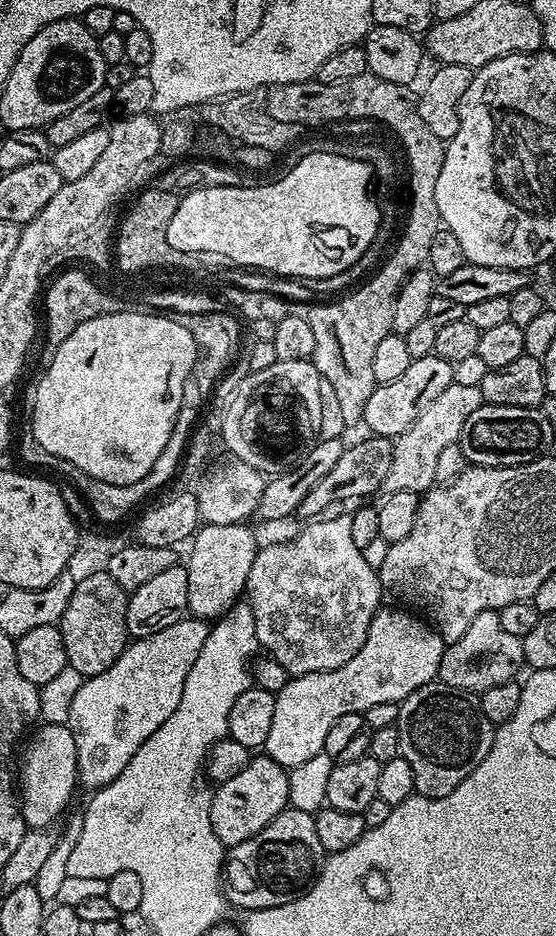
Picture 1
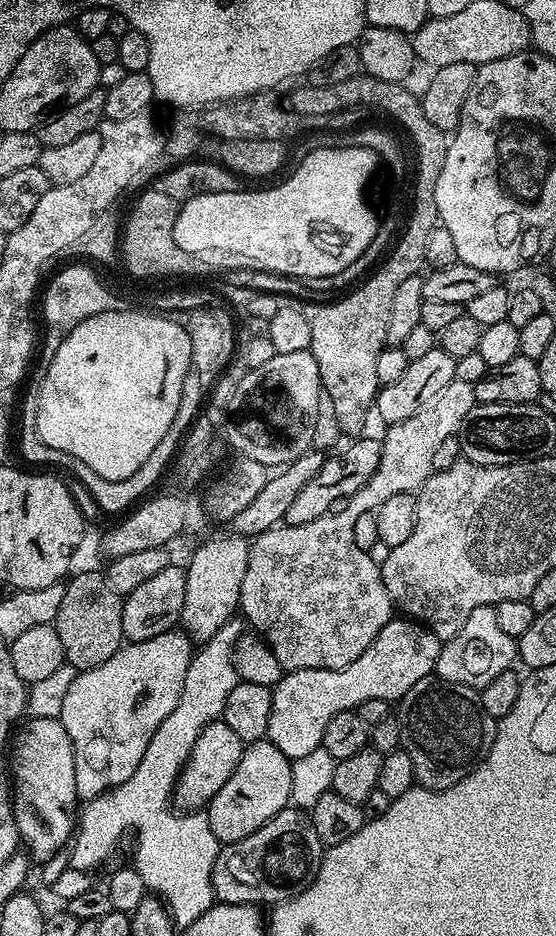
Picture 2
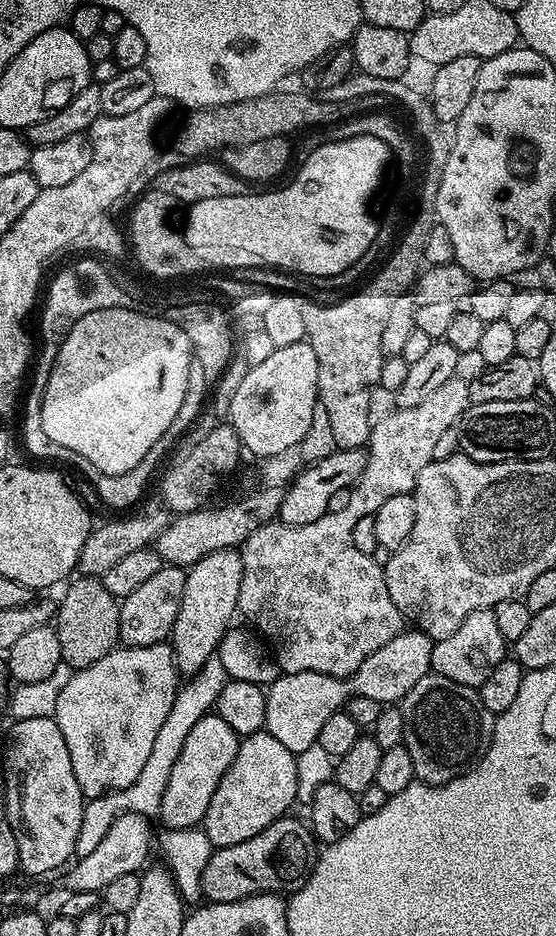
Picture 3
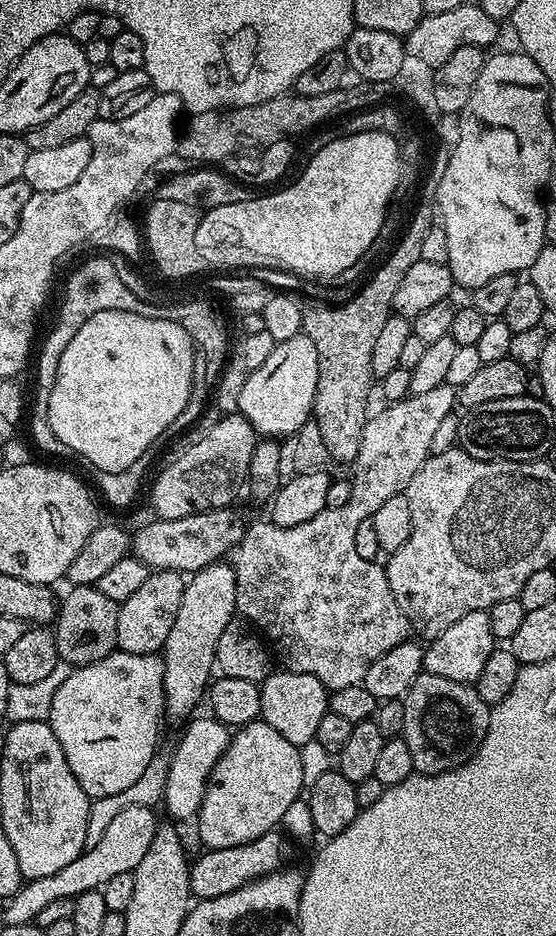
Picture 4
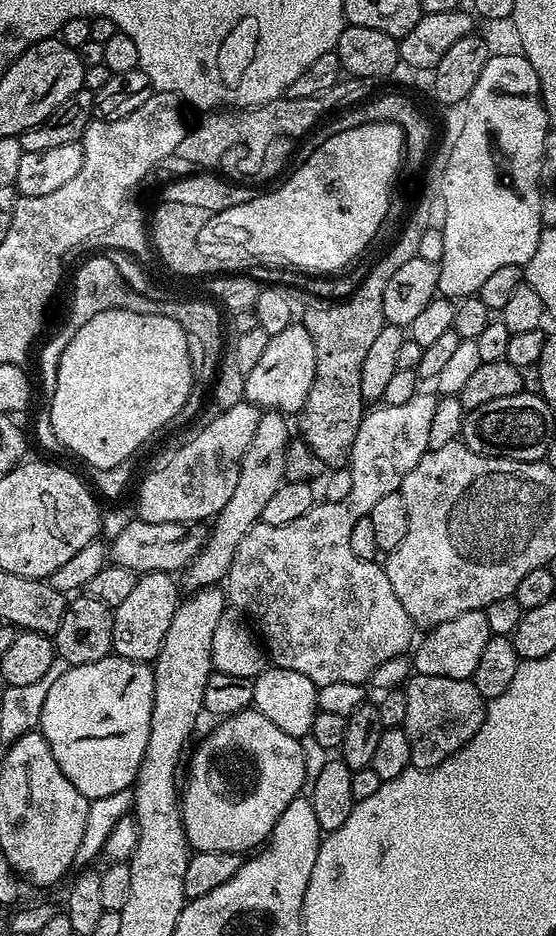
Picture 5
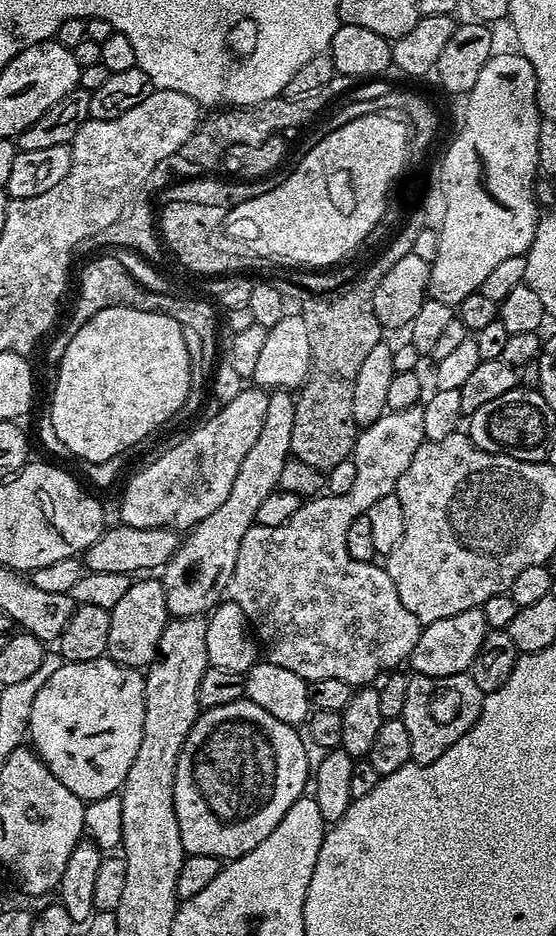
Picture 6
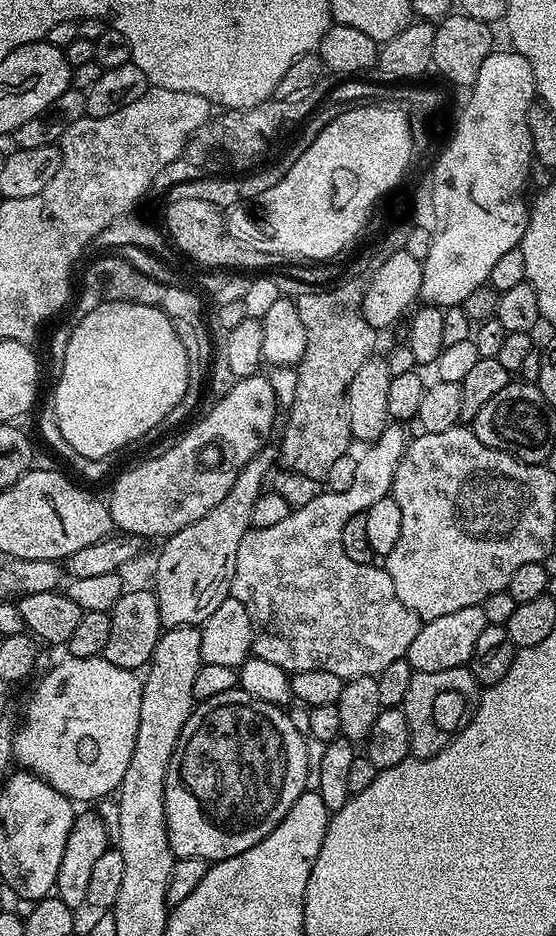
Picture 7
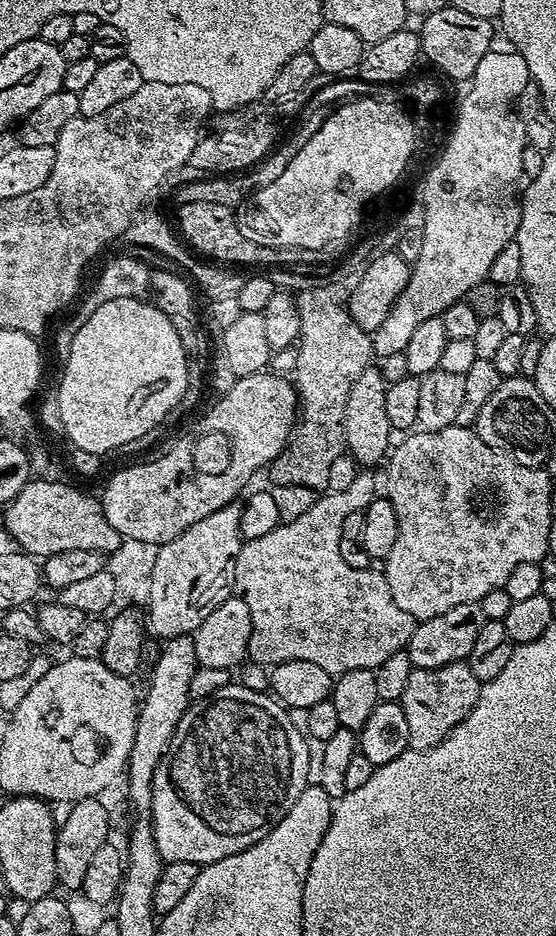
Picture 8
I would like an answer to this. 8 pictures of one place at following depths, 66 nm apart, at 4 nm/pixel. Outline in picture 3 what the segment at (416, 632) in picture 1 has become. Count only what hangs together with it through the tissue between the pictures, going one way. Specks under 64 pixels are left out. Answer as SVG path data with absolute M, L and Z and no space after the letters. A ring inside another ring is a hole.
M410 628L396 635L390 642L386 642L386 645L382 646L381 649L374 650L374 654L370 654L370 658L366 658L366 662L362 662L362 666L358 666L358 670L353 676L341 678L318 674L317 672L280 674L274 684L276 688L284 688L284 708L273 707L271 709L270 731L272 736L278 738L278 742L282 742L282 746L286 746L286 750L295 753L301 752L316 744L318 733L322 731L322 725L325 724L326 718L330 718L330 714L341 711L347 705L349 696L374 698L381 706L392 706L403 701L405 694L410 690L410 686L414 686L414 682L418 682L418 678L429 675L432 666L433 643L424 632Z

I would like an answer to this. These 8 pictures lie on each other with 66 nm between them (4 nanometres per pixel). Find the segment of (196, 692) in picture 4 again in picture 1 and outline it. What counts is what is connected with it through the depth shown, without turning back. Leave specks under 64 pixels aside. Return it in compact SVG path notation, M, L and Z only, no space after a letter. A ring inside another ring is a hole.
M247 523L236 525L210 525L203 527L192 536L186 567L190 578L188 591L188 612L197 620L215 622L231 610L245 595L250 566L258 551L256 536L248 529Z

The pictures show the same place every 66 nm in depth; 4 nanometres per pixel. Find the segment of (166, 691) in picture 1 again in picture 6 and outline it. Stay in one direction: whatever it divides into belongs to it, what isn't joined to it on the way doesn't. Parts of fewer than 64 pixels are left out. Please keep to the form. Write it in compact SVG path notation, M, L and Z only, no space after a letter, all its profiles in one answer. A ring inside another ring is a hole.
M101 658L90 662L74 662L73 664L64 662L58 670L54 670L54 675L46 681L46 686L42 686L41 692L34 697L34 707L30 710L30 726L28 735L31 747L40 757L40 760L49 768L50 773L58 778L71 794L77 795L80 800L87 802L106 798L107 796L119 793L126 782L126 774L130 774L130 766L138 754L138 745L142 742L142 722L146 722L146 698L144 697L144 677L143 671L135 668L127 668L114 661Z

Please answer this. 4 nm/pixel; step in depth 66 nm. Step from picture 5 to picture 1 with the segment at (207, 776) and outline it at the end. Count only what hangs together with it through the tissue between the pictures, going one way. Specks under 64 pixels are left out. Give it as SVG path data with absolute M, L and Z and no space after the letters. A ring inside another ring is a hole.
M256 754L248 765L213 791L210 822L225 846L246 842L262 830L279 812L289 807L288 774L284 767L272 760L271 755Z

